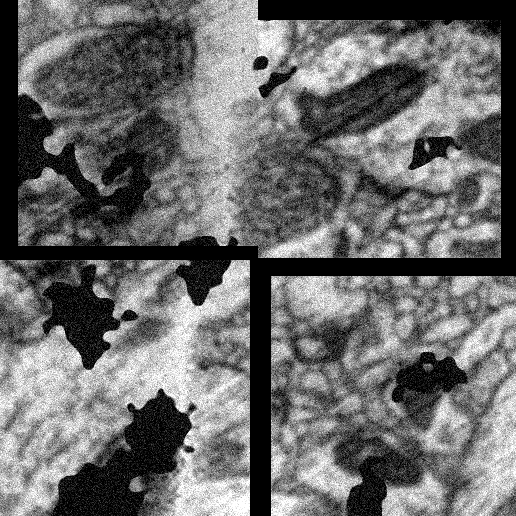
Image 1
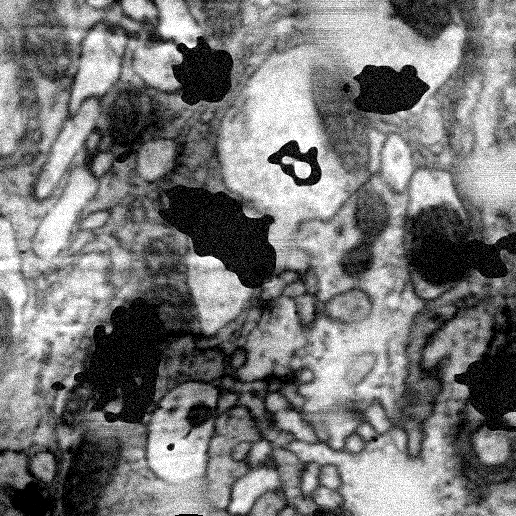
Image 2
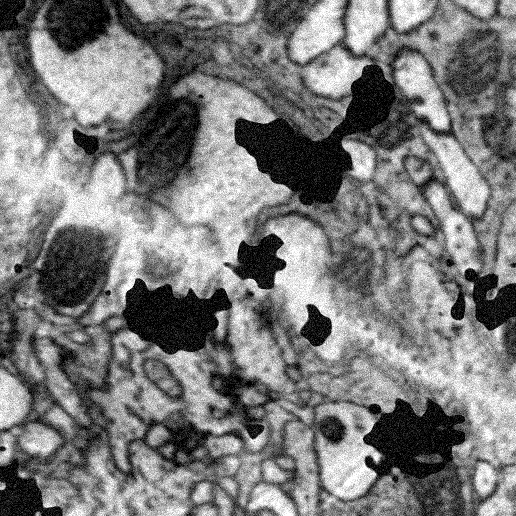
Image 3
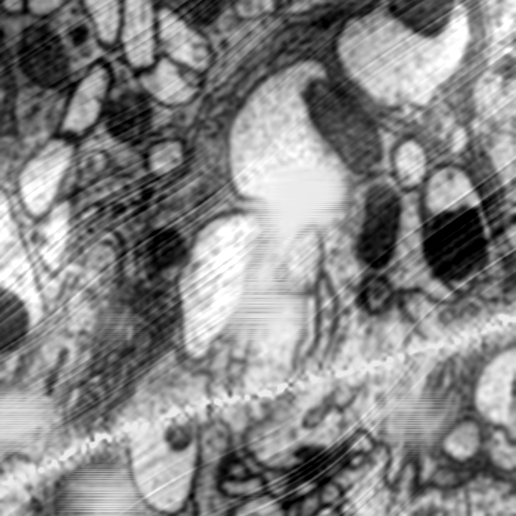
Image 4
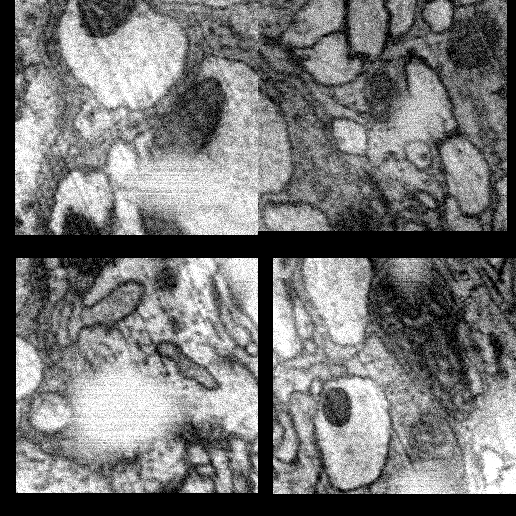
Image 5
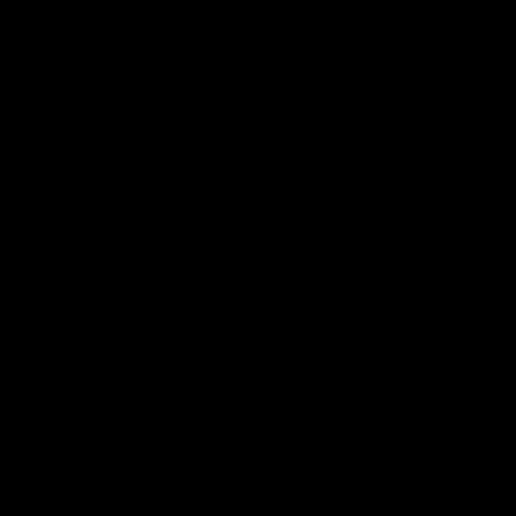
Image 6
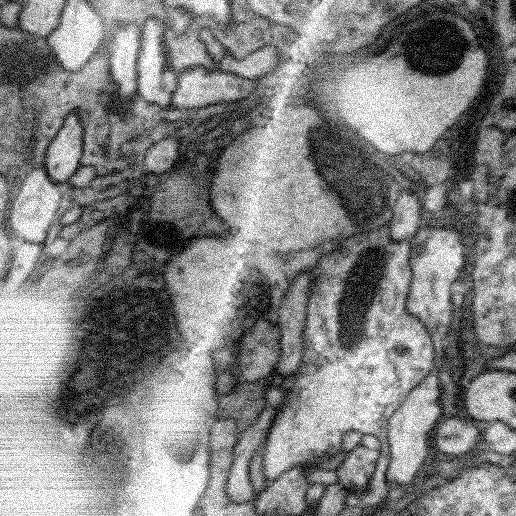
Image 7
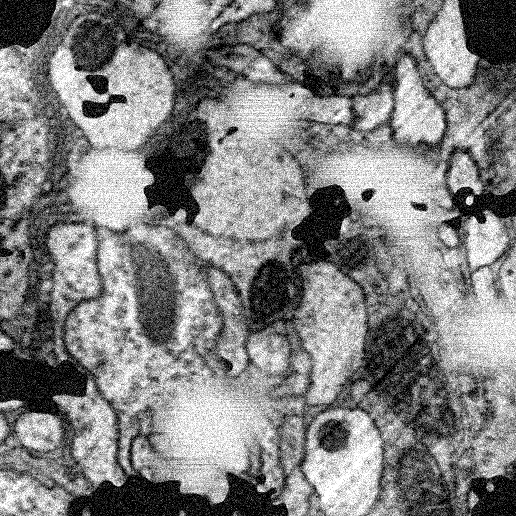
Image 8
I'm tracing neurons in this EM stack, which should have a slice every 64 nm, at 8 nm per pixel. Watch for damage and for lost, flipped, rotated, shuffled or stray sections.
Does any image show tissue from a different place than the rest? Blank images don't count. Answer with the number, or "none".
1

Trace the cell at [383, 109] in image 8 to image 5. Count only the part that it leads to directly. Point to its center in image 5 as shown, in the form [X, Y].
[368, 22]

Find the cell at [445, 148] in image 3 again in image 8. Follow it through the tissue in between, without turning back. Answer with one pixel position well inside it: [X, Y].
[487, 239]

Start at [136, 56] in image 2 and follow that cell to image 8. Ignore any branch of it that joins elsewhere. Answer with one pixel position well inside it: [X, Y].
[299, 101]

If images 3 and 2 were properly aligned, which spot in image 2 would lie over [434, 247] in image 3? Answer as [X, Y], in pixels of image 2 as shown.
[79, 241]

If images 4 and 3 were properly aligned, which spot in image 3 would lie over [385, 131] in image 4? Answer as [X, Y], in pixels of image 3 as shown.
[127, 159]

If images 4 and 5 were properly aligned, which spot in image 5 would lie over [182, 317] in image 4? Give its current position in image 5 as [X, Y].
[364, 299]

